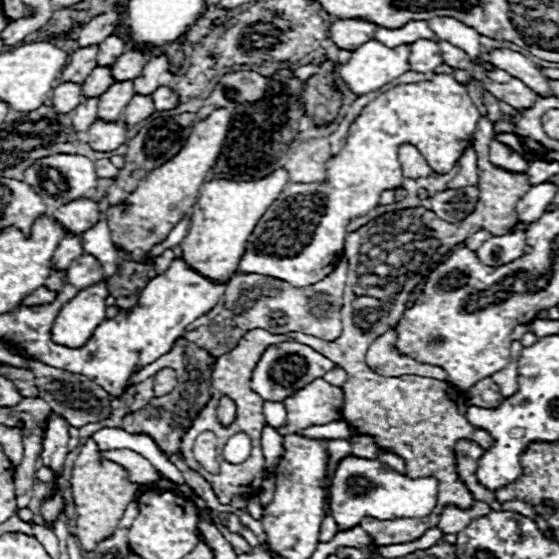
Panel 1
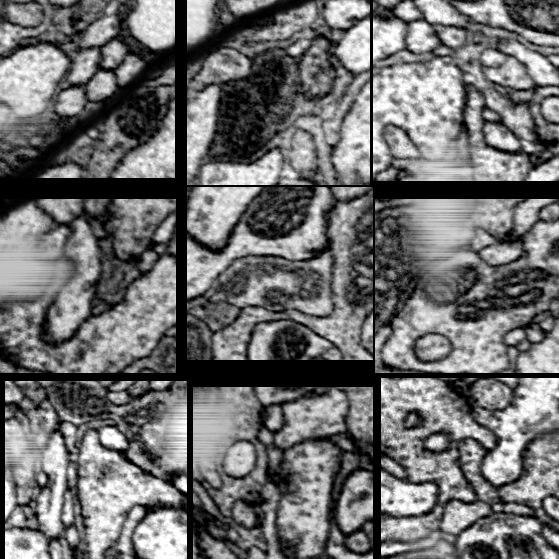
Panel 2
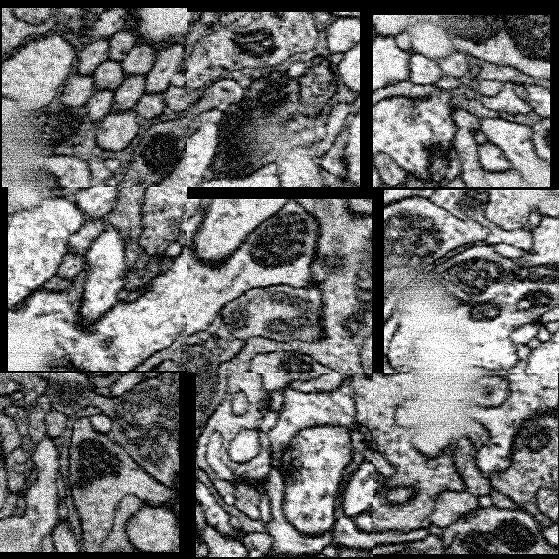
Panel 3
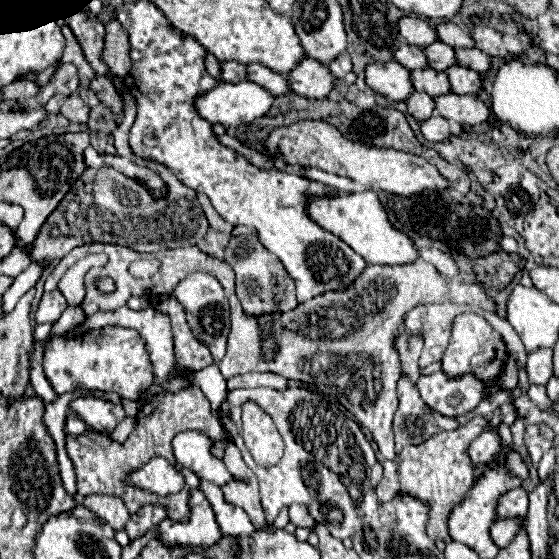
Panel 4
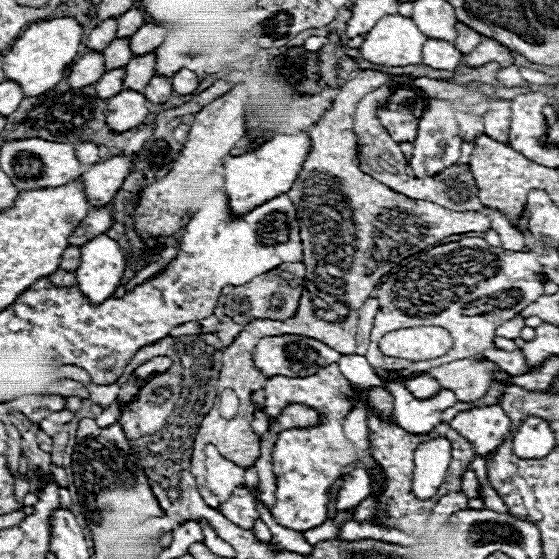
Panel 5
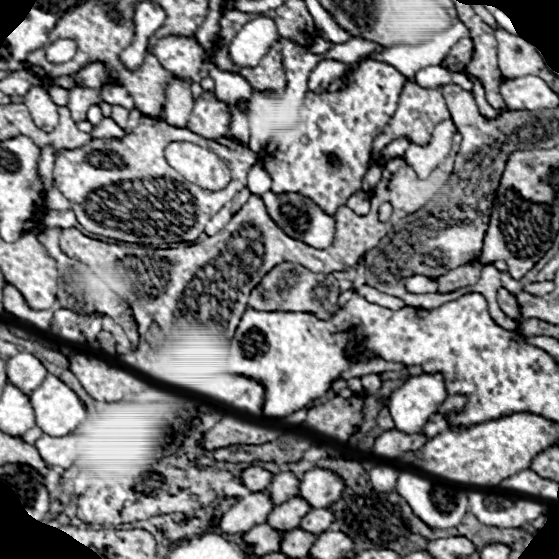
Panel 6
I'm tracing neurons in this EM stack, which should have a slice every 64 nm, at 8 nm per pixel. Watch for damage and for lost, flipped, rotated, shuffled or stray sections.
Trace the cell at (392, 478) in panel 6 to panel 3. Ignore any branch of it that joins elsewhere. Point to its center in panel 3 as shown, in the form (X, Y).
(96, 166)

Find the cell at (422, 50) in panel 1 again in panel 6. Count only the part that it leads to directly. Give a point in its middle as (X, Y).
(24, 370)

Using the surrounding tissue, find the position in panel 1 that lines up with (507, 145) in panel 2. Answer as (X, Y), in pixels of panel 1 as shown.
(512, 158)

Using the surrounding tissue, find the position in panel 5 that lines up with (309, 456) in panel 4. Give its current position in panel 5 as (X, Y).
(457, 303)

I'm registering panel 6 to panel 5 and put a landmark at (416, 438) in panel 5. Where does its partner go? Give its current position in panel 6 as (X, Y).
(244, 78)

